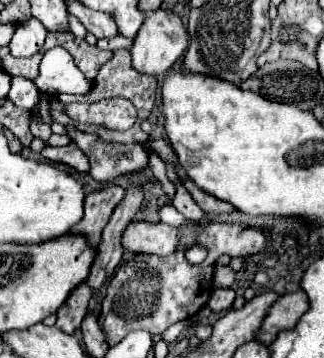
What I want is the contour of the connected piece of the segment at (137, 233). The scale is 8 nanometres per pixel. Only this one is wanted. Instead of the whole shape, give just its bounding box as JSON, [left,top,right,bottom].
[122,221,178,255]

